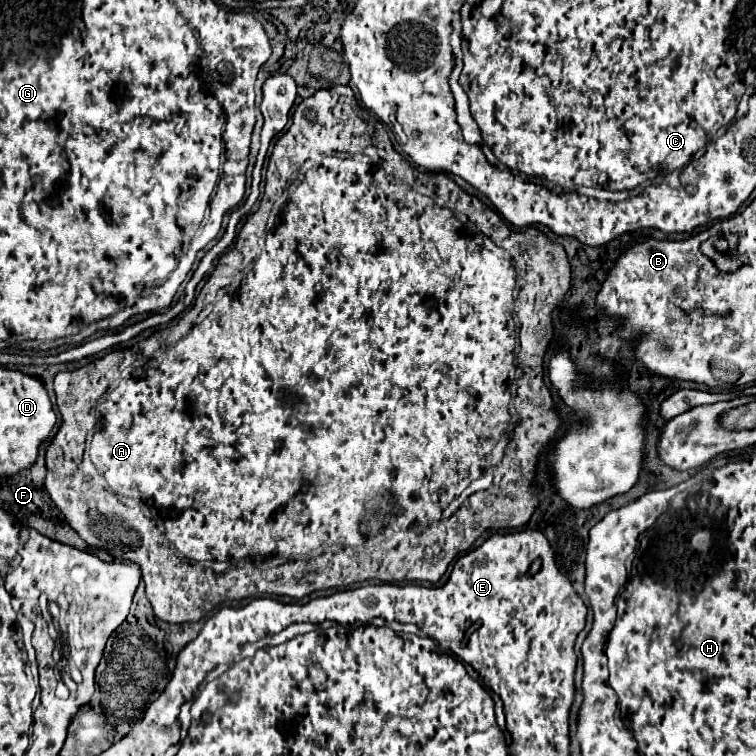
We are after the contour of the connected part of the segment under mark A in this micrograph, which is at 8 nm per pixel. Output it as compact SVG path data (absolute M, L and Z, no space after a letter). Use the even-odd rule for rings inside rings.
M332 86L332 88L322 88L318 90L314 96L302 100L292 116L292 126L288 128L286 134L280 136L280 140L274 146L274 152L270 156L268 168L266 168L266 192L260 200L260 206L254 214L248 214L242 230L238 232L238 240L234 244L234 248L230 252L226 252L216 268L210 272L208 282L204 284L202 292L198 294L198 298L194 300L194 304L188 308L188 312L184 312L184 316L180 316L180 320L176 324L166 326L164 330L158 330L156 334L152 334L148 340L138 342L134 348L130 350L112 350L108 352L108 356L96 358L94 362L86 364L84 368L72 370L72 372L58 372L54 378L54 392L56 392L56 406L58 412L62 414L62 424L56 432L56 436L48 442L46 446L46 468L48 468L48 478L44 482L44 488L48 490L52 502L58 506L58 510L64 514L66 522L80 534L80 538L88 544L94 546L98 550L106 550L110 552L114 558L118 560L130 560L136 562L142 570L142 580L146 584L146 596L154 608L154 614L164 620L164 622L176 622L176 624L184 624L184 622L198 622L200 618L204 618L208 612L212 612L214 608L218 608L222 602L232 602L232 600L244 600L244 598L256 598L256 596L290 596L290 598L304 598L316 590L328 590L328 588L342 588L342 586L350 586L356 582L366 582L366 580L379 580L380 582L431 582L437 583L444 572L448 570L450 562L468 552L468 548L474 544L476 538L482 536L484 530L498 530L498 528L518 528L524 526L532 512L538 506L538 498L534 496L534 488L530 486L534 482L534 470L536 470L536 462L540 452L544 452L544 448L548 444L554 442L554 434L558 430L558 414L552 408L552 394L546 388L544 380L542 380L542 358L544 352L552 340L552 314L556 310L554 302L562 300L562 296L568 292L570 288L570 264L566 258L566 252L560 244L550 242L542 232L534 230L534 228L522 228L522 230L510 230L510 226L490 208L486 206L482 200L474 195L468 194L461 189L449 176L442 173L426 174L430 178L422 180L422 172L414 170L394 148L392 142L388 138L388 134L382 130L382 124L376 122L374 118L364 116L364 108L360 108L358 100L354 98L354 92L350 86ZM494 242L498 246L502 246L504 250L510 252L512 260L508 254L500 254L494 250ZM550 288L558 288L558 292L562 292L562 296L552 296ZM512 308L516 318L520 320L520 330L518 330L518 338L520 338L520 350L514 358L514 346L516 346L516 326L512 320ZM516 362L518 368L522 368L522 376L518 378L518 394L514 400L514 408L518 414L516 420L516 430L512 432L504 458L502 462L496 466L494 470L494 482L492 468L490 466L490 452L494 448L494 440L500 440L500 436L506 432L508 422L510 422L510 414L508 414L508 404L512 400L512 396L508 394L508 384L514 378L516 372Z

